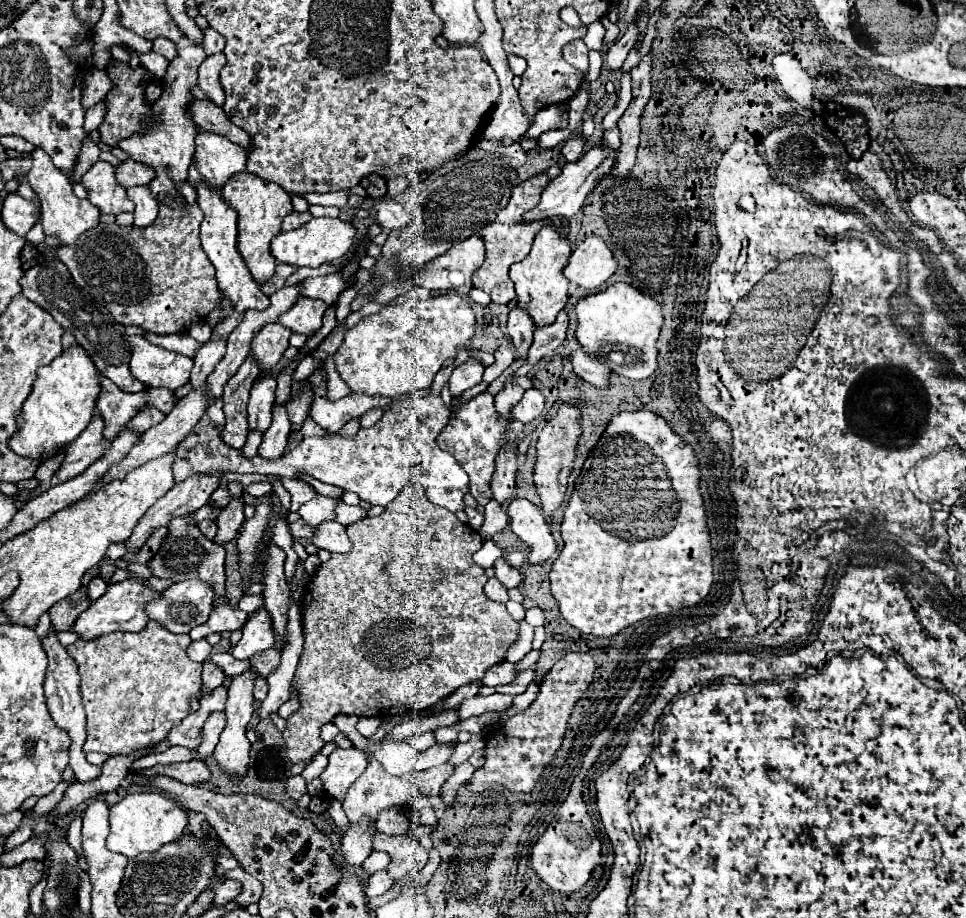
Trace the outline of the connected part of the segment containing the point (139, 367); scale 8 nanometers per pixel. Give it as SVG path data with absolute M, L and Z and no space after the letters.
M130 337L130 347L130 371L146 387L166 387L174 391L188 383L188 375L192 371L190 357L152 345L142 337Z

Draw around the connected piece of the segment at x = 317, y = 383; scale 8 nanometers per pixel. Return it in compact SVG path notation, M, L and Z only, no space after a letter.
M310 375L308 381L312 383L312 407L310 407L310 417L326 431L326 433L338 433L350 419L364 415L366 411L374 407L386 407L392 405L394 399L386 399L380 395L360 395L360 393L350 393L338 401L330 401L326 397L328 387L326 387L326 377L316 377Z

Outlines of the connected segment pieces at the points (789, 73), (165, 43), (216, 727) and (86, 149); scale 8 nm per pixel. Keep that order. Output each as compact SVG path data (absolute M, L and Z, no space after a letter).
M788 53L778 55L772 59L772 65L776 69L776 77L782 85L782 89L800 105L810 109L814 101L814 85L812 77L802 69L802 65Z
M158 37L152 41L152 51L158 53L158 55L164 55L168 61L172 61L176 57L176 47L170 39L164 39L164 37Z
M214 713L214 715L210 715L208 717L208 721L206 721L206 725L204 725L204 729L202 729L202 745L200 747L196 747L194 751L196 753L200 753L200 755L212 755L212 751L214 751L214 747L218 745L218 739L220 739L220 733L222 733L222 729L226 727L226 715L224 713Z
M86 135L84 143L82 143L82 151L80 151L80 155L78 155L76 169L74 169L74 179L80 181L80 177L84 175L84 171L88 171L88 167L92 167L98 159L100 159L100 149L98 149L98 145Z

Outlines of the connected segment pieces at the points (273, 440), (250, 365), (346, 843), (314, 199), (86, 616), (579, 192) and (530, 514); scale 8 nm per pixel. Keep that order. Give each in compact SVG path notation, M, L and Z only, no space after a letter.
M274 403L274 407L272 407L272 425L264 433L264 441L258 449L258 455L264 457L264 459L282 457L290 431L292 431L292 423L288 419L286 403Z
M252 355L242 363L238 373L226 383L224 387L224 413L226 413L226 427L222 431L224 443L230 447L242 449L248 437L248 393L252 387L252 381L262 375L260 367L256 367Z
M360 819L360 823L350 823L348 831L342 837L342 853L348 865L362 865L364 859L372 853L372 837L376 835L374 819Z
M345 190L328 193L307 193L301 195L304 197L309 205L322 206L336 206L338 208L344 207L346 204Z
M126 579L120 583L112 583L108 585L108 591L102 595L102 599L96 599L90 603L88 611L84 611L76 623L74 623L74 631L78 631L80 639L94 639L98 635L106 635L112 631L142 631L148 625L148 615L144 611L146 603L150 603L152 599L158 599L162 593L150 589L144 581L138 579Z
M600 141L598 145L594 145L590 151L582 153L578 161L574 163L566 163L562 167L562 175L552 179L548 183L548 187L542 191L542 199L540 203L528 211L524 215L526 221L542 221L542 219L548 219L548 217L554 217L554 215L560 215L560 217L566 217L570 219L572 215L576 215L580 209L582 209L582 203L586 199L586 195L598 185L598 181L610 173L610 169L614 167L616 163L616 151L612 151L610 147L604 145L604 141Z
M514 499L508 505L508 517L510 529L530 547L530 563L542 565L556 551L556 543L542 511L528 499Z

